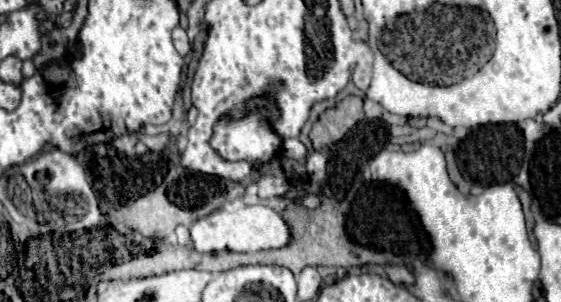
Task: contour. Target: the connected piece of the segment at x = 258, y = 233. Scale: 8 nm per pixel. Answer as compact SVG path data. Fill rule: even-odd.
M250 205L236 211L216 209L214 213L194 221L190 235L192 235L194 249L200 253L222 251L222 249L248 253L248 251L260 251L260 249L278 249L290 241L290 231L284 219L274 209L264 205Z

